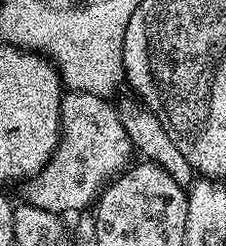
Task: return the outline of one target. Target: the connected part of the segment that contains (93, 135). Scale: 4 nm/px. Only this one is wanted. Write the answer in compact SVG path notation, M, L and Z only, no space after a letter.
M77 90L65 93L60 100L60 142L50 161L33 178L23 183L23 201L34 208L49 210L61 216L67 215L67 210L85 211L97 199L109 179L129 165L128 157L133 157L133 154L130 140L116 116L116 107L109 99Z

